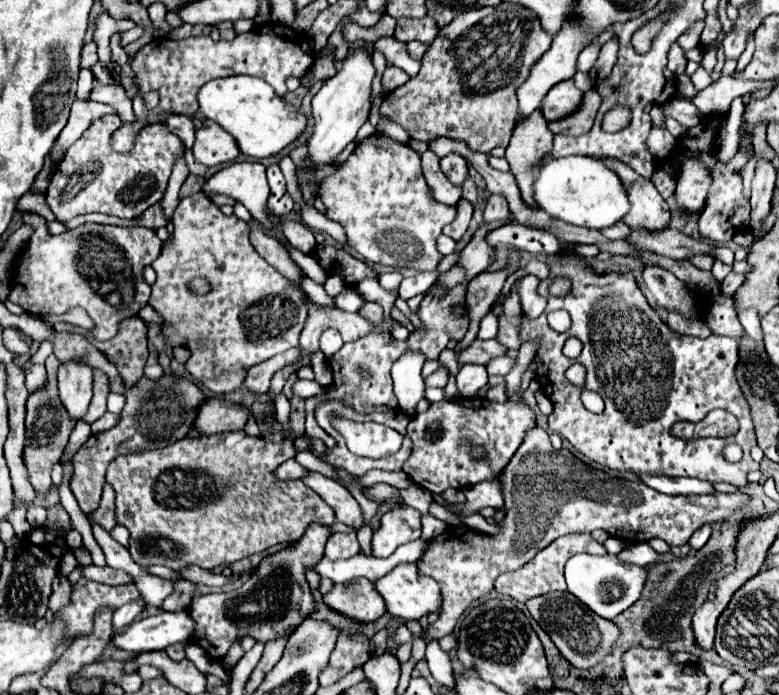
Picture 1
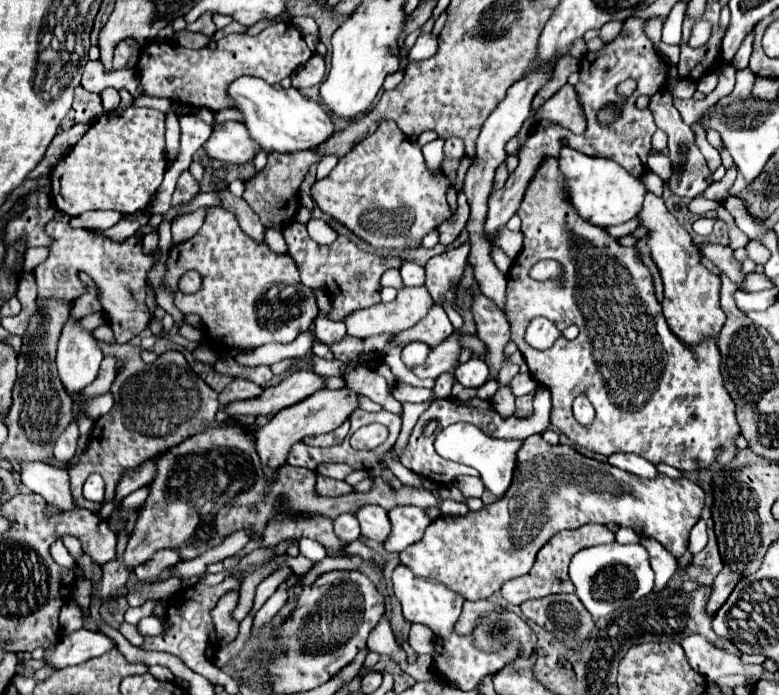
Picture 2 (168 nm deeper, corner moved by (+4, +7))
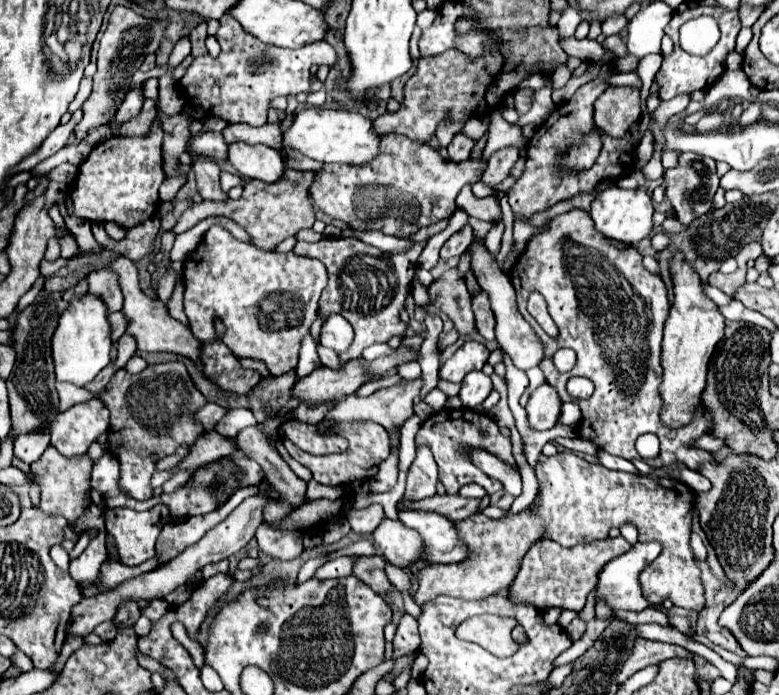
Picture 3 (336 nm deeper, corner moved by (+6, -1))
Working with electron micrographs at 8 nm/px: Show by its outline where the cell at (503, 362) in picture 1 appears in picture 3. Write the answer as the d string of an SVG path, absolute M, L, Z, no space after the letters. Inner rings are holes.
M372 345L372 347L368 347L368 349L364 349L362 351L362 357L366 359L366 361L374 361L374 359L378 359L378 357L382 357L382 355L386 355L386 353L392 353L392 349L388 347L388 345Z

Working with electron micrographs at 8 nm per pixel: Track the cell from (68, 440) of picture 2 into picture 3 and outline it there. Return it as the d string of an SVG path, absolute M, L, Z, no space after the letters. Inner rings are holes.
M96 397L60 413L52 425L52 447L62 455L84 455L98 435L110 427L110 411Z

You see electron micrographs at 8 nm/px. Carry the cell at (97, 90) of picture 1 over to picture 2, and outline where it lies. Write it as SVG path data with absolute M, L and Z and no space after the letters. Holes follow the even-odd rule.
M104 89L104 91L100 93L100 97L102 97L102 107L104 107L104 111L114 111L114 109L120 105L120 95L118 95L116 89Z

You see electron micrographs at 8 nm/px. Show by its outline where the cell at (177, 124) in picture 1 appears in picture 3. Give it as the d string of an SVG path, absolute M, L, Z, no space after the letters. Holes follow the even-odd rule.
M202 133L202 135L196 135L190 139L190 147L200 153L202 157L210 157L210 159L222 159L226 161L226 149L228 149L228 143L224 141L222 133Z

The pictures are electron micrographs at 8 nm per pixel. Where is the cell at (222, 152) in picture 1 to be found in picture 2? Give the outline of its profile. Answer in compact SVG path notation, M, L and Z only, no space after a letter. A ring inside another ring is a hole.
M226 121L214 123L212 137L202 147L208 157L220 159L226 163L246 163L254 159L254 153L260 149L250 137L242 123Z

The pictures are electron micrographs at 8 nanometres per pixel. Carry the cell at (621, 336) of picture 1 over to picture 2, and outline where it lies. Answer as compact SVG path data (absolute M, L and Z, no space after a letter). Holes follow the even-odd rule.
M546 157L528 183L524 201L516 211L516 215L522 219L524 249L508 271L504 307L512 341L522 351L532 377L552 393L550 423L578 447L602 455L614 455L620 451L636 453L654 465L666 463L680 471L708 469L714 461L720 465L730 465L738 453L736 437L740 435L740 427L736 421L736 405L724 389L716 337L706 337L704 343L692 347L682 343L670 331L666 319L662 317L662 307L654 297L652 277L642 265L638 251L632 247L620 247L604 229L578 217L564 197L564 179L560 177L558 161L554 157ZM540 259L556 259L562 263L566 283L538 283L530 279L528 271L532 269L532 263L538 263ZM534 317L550 319L560 331L564 331L568 325L578 325L580 335L574 341L558 337L550 349L536 351L524 341L524 329ZM578 395L588 397L596 409L596 417L590 427L582 427L572 415L572 401ZM718 445L726 447L724 455L720 457L716 457Z

